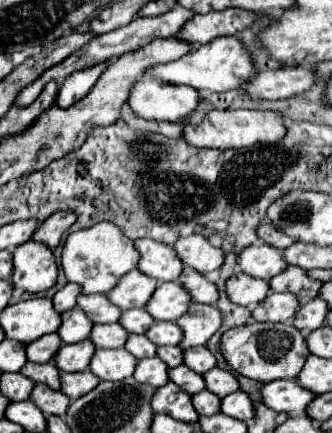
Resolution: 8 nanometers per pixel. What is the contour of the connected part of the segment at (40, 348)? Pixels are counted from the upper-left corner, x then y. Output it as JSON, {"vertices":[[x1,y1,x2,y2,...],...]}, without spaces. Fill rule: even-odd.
{"vertices":[[45,334,43,338,37,338,35,342,27,344,25,346,25,354,27,354,27,360,29,362,37,362,37,364,43,364,43,362,49,362,55,352,59,350,61,346,61,340,59,340,59,334]]}

